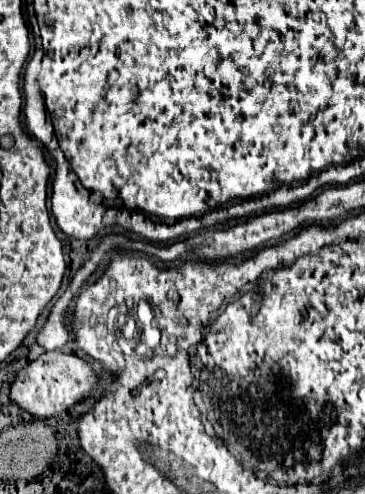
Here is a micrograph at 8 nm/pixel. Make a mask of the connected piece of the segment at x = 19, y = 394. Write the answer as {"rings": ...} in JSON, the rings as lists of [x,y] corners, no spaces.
{"rings":[[[58,350],[44,352],[16,376],[10,386],[10,400],[36,418],[48,418],[82,402],[92,392],[92,388],[98,386],[98,382],[100,378],[92,366],[76,354],[64,354]]]}

